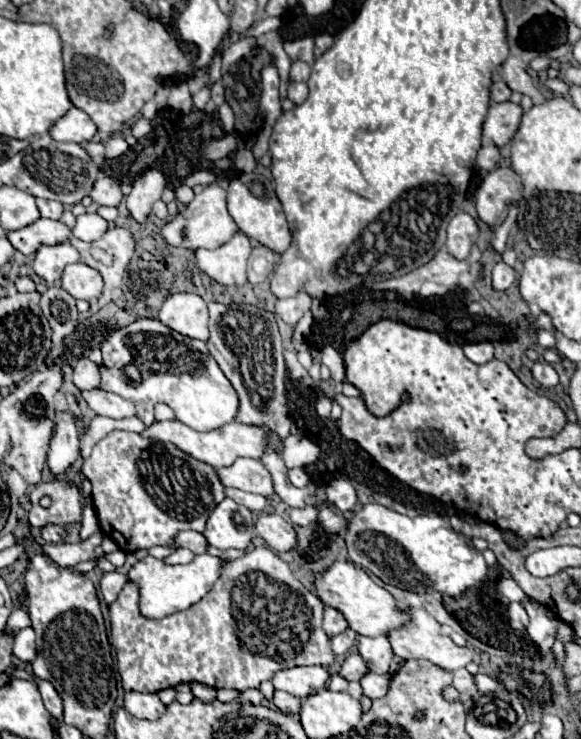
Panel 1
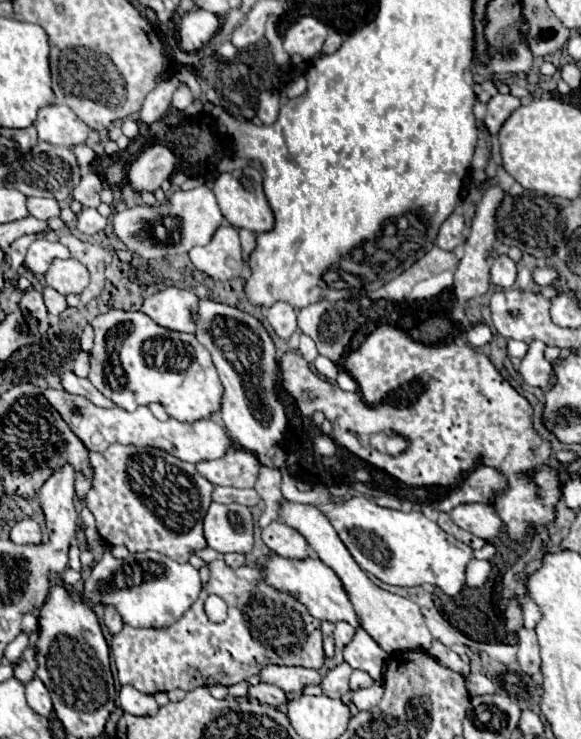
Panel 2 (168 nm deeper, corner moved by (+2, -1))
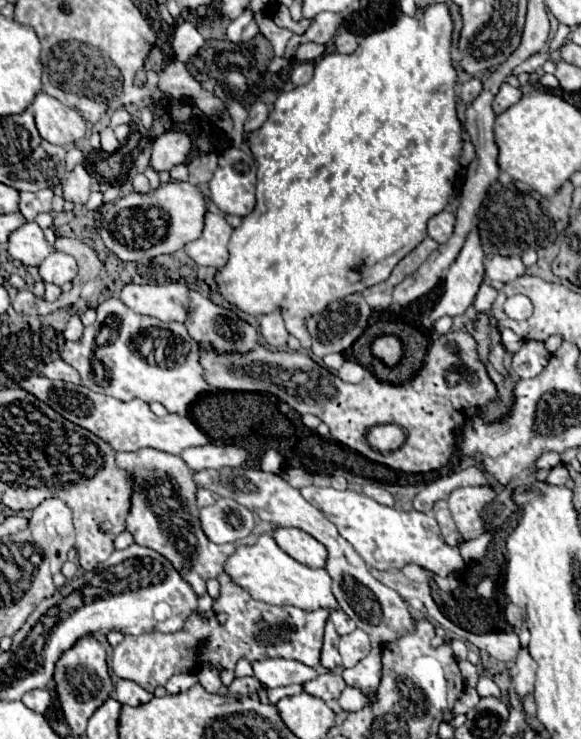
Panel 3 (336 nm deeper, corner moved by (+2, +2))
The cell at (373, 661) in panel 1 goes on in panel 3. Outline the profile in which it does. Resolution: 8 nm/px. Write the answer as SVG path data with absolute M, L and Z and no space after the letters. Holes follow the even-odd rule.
M356 629L356 631L340 637L338 651L342 655L344 667L354 667L360 659L364 659L370 653L370 639L364 631Z

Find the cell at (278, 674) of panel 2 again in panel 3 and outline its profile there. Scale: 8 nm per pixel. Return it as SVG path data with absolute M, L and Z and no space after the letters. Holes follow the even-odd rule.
M264 659L252 663L254 677L264 687L282 687L292 683L306 683L316 679L316 671L304 663L288 661L288 659Z

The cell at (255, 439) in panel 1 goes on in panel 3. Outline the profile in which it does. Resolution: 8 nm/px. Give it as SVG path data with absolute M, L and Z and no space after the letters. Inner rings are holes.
M40 375L24 379L20 383L20 387L24 387L36 399L48 403L64 419L92 431L94 435L100 435L116 451L138 451L142 447L152 447L152 449L160 449L160 451L166 451L172 455L180 455L180 451L184 451L188 447L198 447L198 445L208 443L208 437L198 429L198 425L188 415L172 413L166 417L156 417L142 399L118 401L114 397L88 391L88 387L84 387L84 385L52 381L48 377L40 377Z

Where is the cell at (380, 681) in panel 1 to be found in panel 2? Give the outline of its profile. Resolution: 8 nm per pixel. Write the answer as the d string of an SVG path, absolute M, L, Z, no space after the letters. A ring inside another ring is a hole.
M354 670L352 676L350 676L350 688L352 688L352 690L370 688L372 684L374 684L374 680L372 680L368 674L364 674L362 670Z

